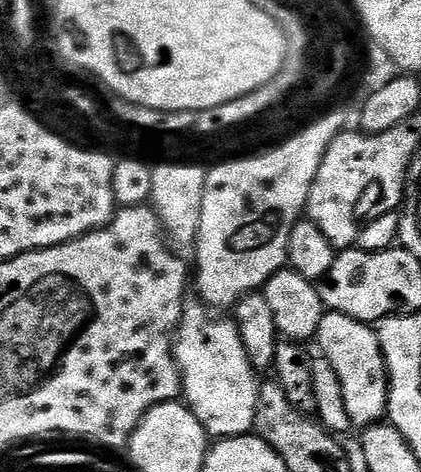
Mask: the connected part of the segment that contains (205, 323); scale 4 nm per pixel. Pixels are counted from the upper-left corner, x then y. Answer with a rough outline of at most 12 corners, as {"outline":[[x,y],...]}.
{"outline":[[186,306],[184,402],[218,440],[254,430],[259,375],[232,318]]}

